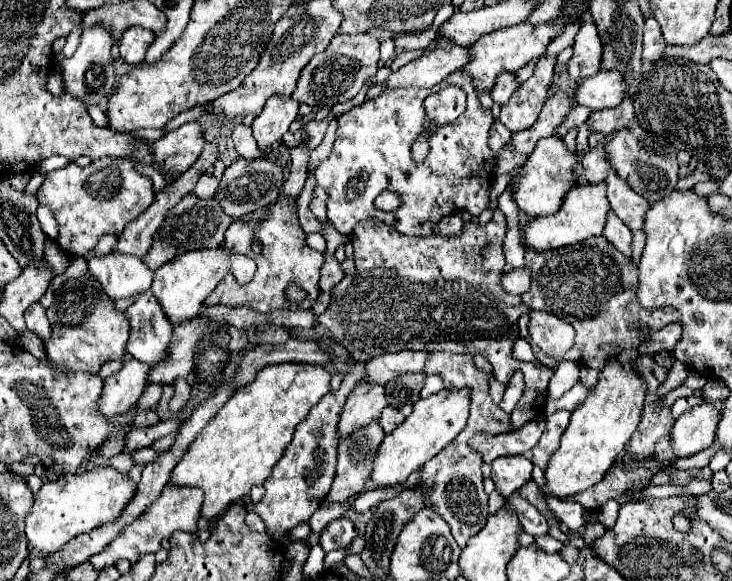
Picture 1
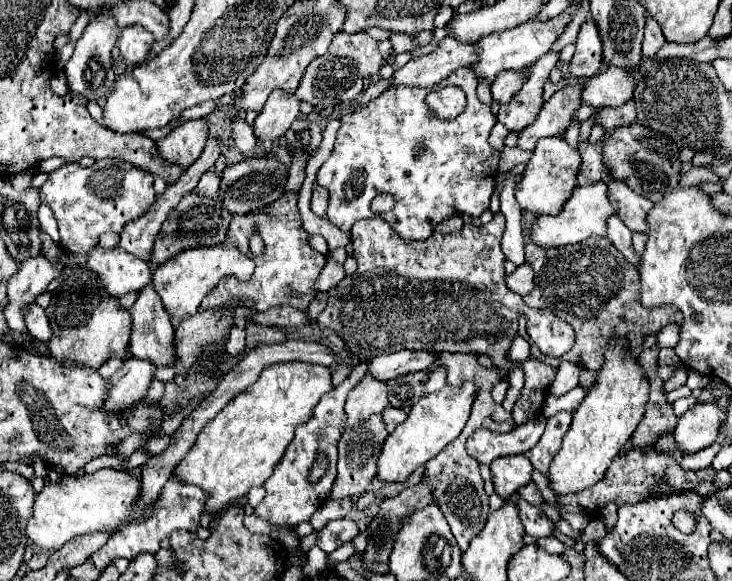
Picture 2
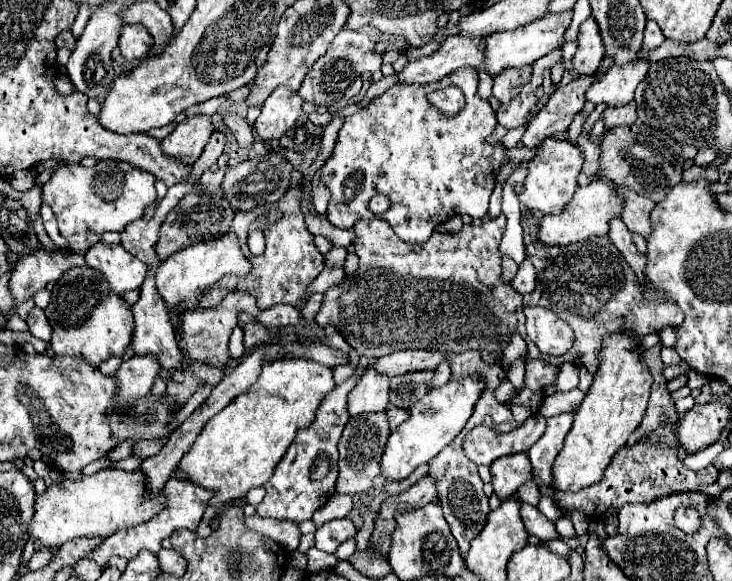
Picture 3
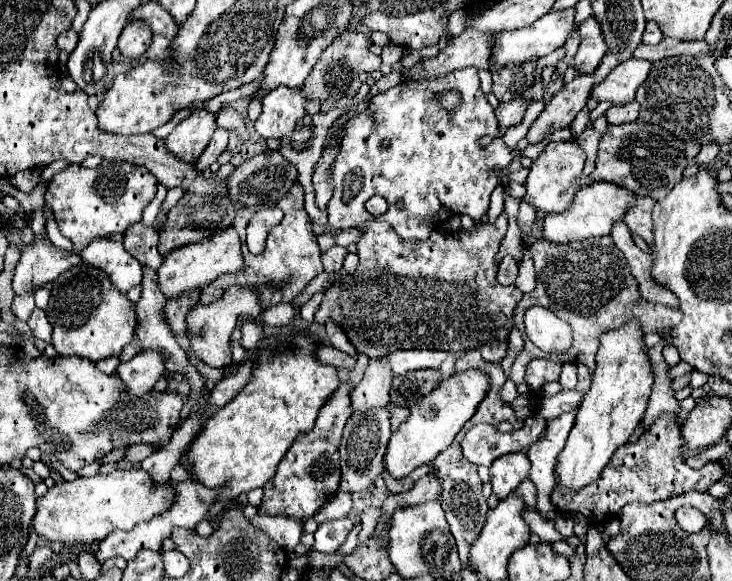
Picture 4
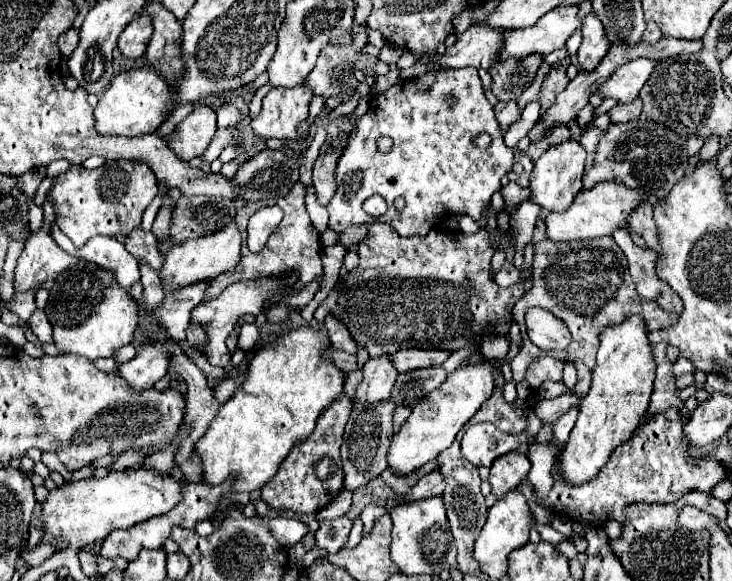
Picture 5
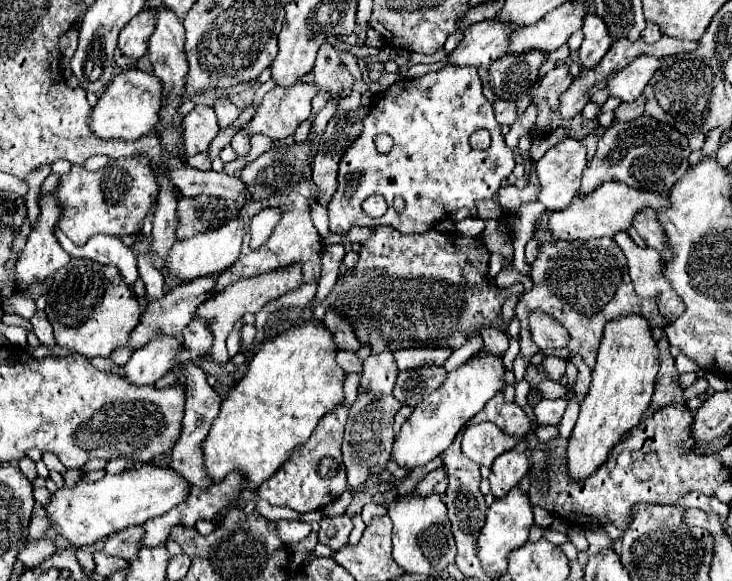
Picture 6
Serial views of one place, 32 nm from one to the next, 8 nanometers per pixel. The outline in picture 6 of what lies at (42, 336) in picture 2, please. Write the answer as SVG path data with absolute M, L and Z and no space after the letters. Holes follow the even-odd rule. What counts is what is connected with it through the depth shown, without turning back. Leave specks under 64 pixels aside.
M36 312L30 318L30 324L32 324L32 332L38 336L38 340L44 346L56 346L56 340L54 340L54 334L52 334L52 324L44 316L44 312Z

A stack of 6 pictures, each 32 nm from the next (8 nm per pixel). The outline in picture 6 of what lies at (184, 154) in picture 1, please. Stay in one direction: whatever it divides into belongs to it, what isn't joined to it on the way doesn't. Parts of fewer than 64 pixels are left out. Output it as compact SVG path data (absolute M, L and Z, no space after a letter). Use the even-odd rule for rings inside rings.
M196 106L182 122L184 128L184 146L186 146L186 158L194 156L198 152L208 150L210 142L218 134L218 118L216 112L210 106Z

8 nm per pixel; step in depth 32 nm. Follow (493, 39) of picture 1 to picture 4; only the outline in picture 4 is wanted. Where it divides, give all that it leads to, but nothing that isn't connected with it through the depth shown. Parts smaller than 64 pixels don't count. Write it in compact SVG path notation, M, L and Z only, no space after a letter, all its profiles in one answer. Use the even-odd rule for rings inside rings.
M574 8L550 10L546 16L542 16L540 20L536 20L536 24L532 24L532 26L528 26L528 28L520 28L520 30L496 34L496 44L494 44L494 48L492 48L490 68L498 70L498 68L502 68L502 66L506 66L508 62L522 64L522 62L528 62L528 60L532 60L532 58L546 56L546 54L554 52L556 48L562 48L564 42L568 40L568 36L572 34L572 30L578 26L576 20L574 20L574 14L576 14Z

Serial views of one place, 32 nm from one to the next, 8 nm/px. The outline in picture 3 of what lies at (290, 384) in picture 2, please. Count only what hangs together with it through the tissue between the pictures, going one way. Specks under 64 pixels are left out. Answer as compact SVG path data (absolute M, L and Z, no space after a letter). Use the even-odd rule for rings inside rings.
M280 358L264 362L250 390L238 394L224 410L206 422L192 448L180 460L188 480L214 490L210 504L226 504L250 488L264 486L286 454L298 428L308 428L316 408L334 388L334 368L308 358Z

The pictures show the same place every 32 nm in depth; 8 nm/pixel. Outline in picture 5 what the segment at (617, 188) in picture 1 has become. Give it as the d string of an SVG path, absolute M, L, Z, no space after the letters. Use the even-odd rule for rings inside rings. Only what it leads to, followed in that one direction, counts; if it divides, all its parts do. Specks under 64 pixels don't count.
M642 204L638 206L630 220L628 220L630 228L634 228L642 238L644 242L648 244L648 248L656 248L658 246L658 236L656 236L656 222L654 222L654 216L652 216L652 204Z

